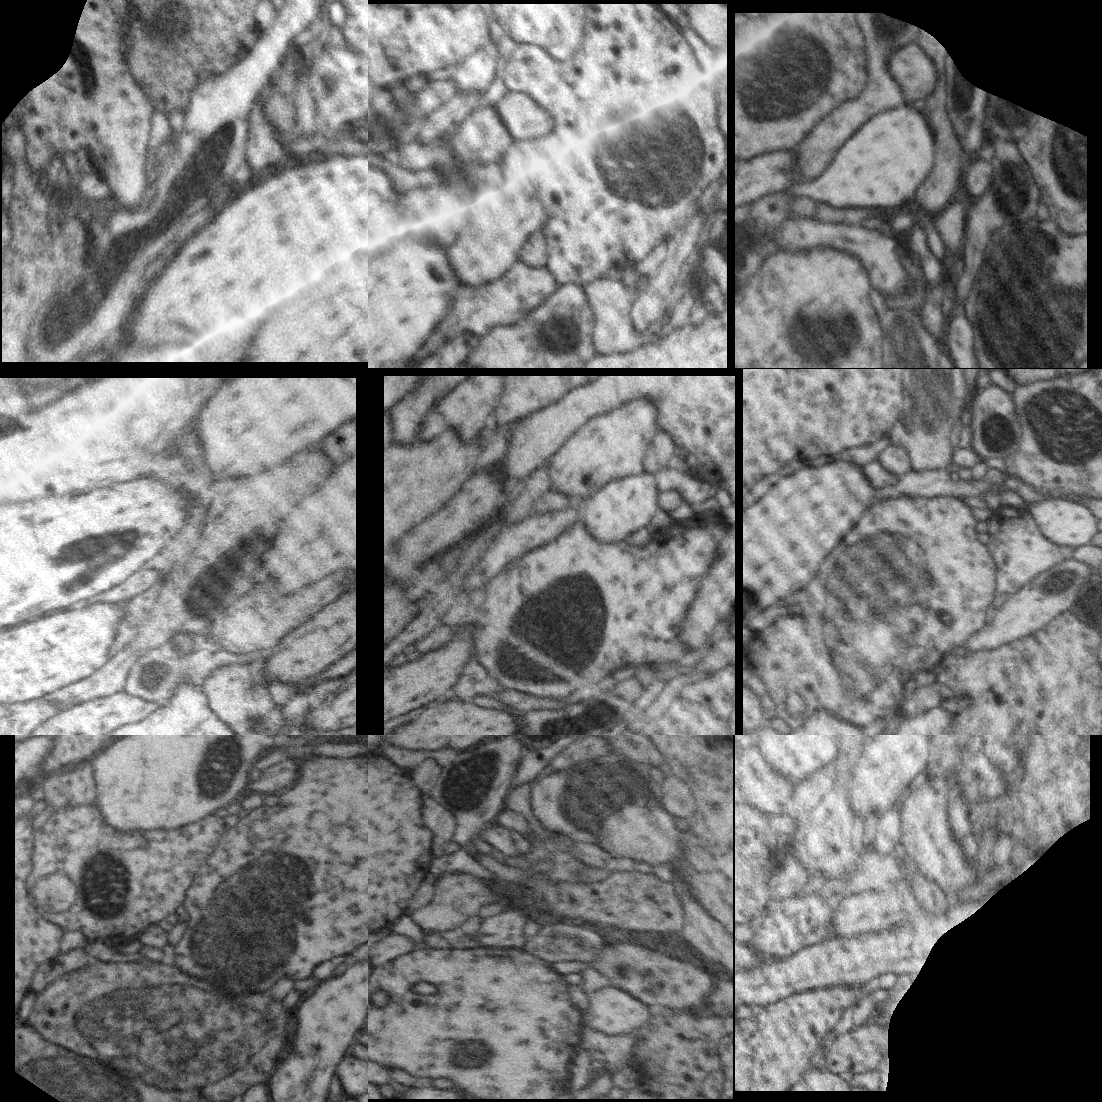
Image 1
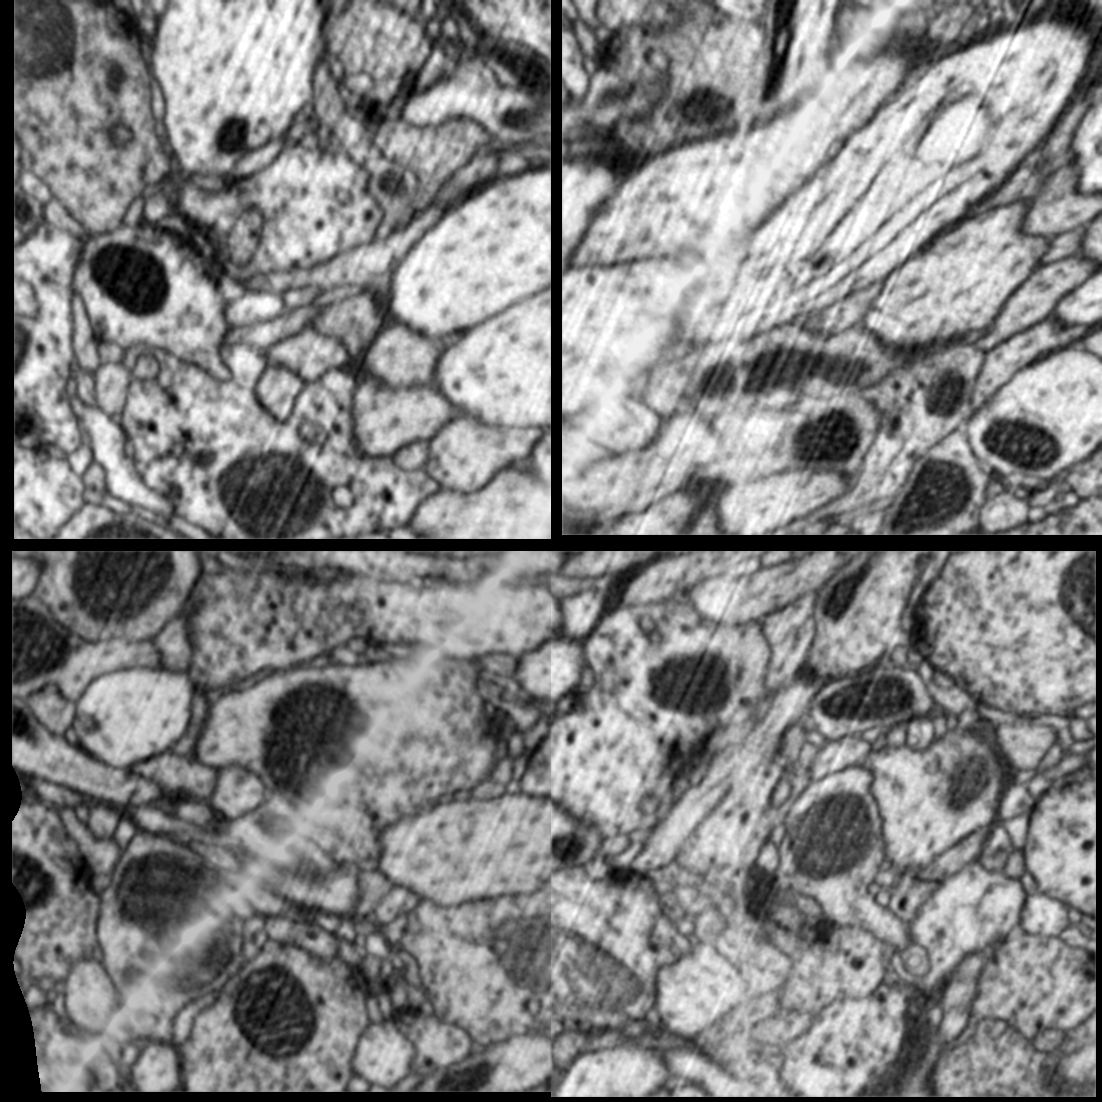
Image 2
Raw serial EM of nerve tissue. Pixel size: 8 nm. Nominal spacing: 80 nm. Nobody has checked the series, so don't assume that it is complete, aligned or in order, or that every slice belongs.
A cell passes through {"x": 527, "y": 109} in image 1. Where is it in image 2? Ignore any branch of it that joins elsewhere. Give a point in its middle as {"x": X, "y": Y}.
{"x": 275, "y": 389}

